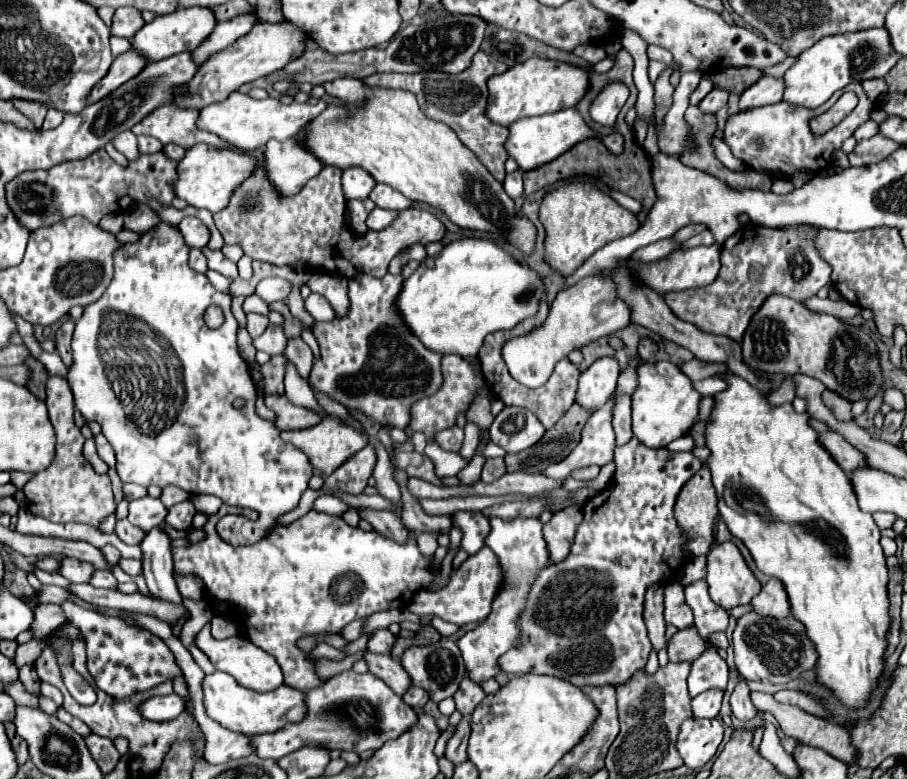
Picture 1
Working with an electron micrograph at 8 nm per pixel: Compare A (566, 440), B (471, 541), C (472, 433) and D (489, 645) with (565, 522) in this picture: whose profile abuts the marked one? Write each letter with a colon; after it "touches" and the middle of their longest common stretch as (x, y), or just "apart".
A: apart
B: apart
C: apart
D: touches (545, 544)

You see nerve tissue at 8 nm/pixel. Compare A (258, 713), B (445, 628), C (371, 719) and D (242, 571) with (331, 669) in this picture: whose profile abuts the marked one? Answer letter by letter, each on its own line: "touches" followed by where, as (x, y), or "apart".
A: apart
B: apart
C: touches (337, 673)
D: touches (316, 673)

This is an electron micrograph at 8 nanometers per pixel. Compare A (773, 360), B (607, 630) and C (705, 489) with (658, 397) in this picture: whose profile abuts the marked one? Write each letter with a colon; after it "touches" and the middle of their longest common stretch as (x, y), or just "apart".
A: apart
B: touches (647, 445)
C: apart

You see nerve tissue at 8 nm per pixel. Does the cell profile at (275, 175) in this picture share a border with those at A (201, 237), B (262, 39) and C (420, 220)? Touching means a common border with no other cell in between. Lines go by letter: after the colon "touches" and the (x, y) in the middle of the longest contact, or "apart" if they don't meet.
A: apart
B: apart
C: touches (274, 188)

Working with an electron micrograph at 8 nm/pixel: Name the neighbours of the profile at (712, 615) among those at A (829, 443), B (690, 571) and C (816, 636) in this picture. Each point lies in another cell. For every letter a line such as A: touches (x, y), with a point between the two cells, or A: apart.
A: apart
B: touches (695, 581)
C: apart

